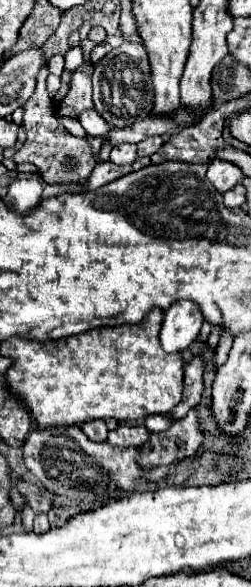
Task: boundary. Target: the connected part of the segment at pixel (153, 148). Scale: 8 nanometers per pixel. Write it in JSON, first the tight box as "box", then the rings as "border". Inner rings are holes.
{"box":[138,135,164,157],"border":[[[160,135],[146,137],[144,141],[138,143],[138,157],[150,157],[150,155],[154,155],[162,147],[162,143],[164,143],[164,139]]]}

